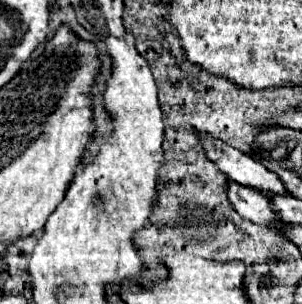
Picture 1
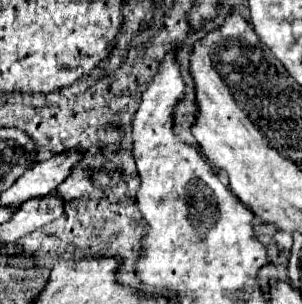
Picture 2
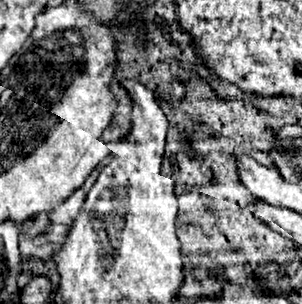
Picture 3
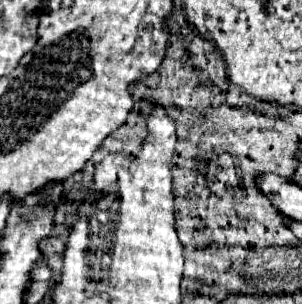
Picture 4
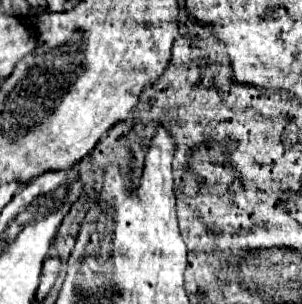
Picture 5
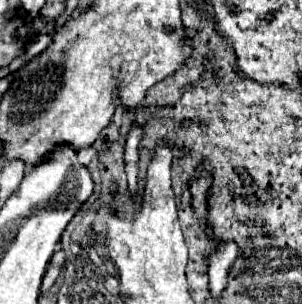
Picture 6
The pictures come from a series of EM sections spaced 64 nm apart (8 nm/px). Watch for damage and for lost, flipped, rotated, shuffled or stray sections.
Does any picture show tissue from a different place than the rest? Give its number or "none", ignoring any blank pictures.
none

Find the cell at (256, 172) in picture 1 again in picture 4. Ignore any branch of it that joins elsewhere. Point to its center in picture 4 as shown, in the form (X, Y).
(293, 201)

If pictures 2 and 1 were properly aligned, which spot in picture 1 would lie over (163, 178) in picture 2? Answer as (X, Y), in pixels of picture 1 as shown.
(138, 178)

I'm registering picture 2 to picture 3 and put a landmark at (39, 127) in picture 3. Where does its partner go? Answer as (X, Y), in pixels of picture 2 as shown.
(269, 123)

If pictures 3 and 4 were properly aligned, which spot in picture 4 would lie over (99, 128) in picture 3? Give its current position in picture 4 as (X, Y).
(106, 132)

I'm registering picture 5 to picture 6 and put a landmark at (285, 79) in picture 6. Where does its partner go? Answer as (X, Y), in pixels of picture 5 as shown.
(285, 79)

